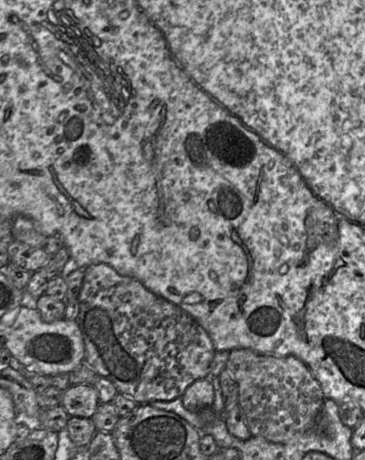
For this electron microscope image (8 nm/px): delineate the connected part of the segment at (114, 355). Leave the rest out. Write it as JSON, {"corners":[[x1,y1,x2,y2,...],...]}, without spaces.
{"corners":[[93,264,82,269,84,279,78,296,76,321,84,341,84,361,98,376,110,380,118,393,130,397,137,404,168,401,181,397,194,381,208,376,216,350,206,331,189,315,108,264]]}

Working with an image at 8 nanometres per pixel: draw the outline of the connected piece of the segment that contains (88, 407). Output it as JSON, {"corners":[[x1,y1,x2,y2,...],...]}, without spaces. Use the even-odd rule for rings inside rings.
{"corners":[[92,384,70,385,63,391,61,405,69,416,91,418,98,405,98,393]]}

